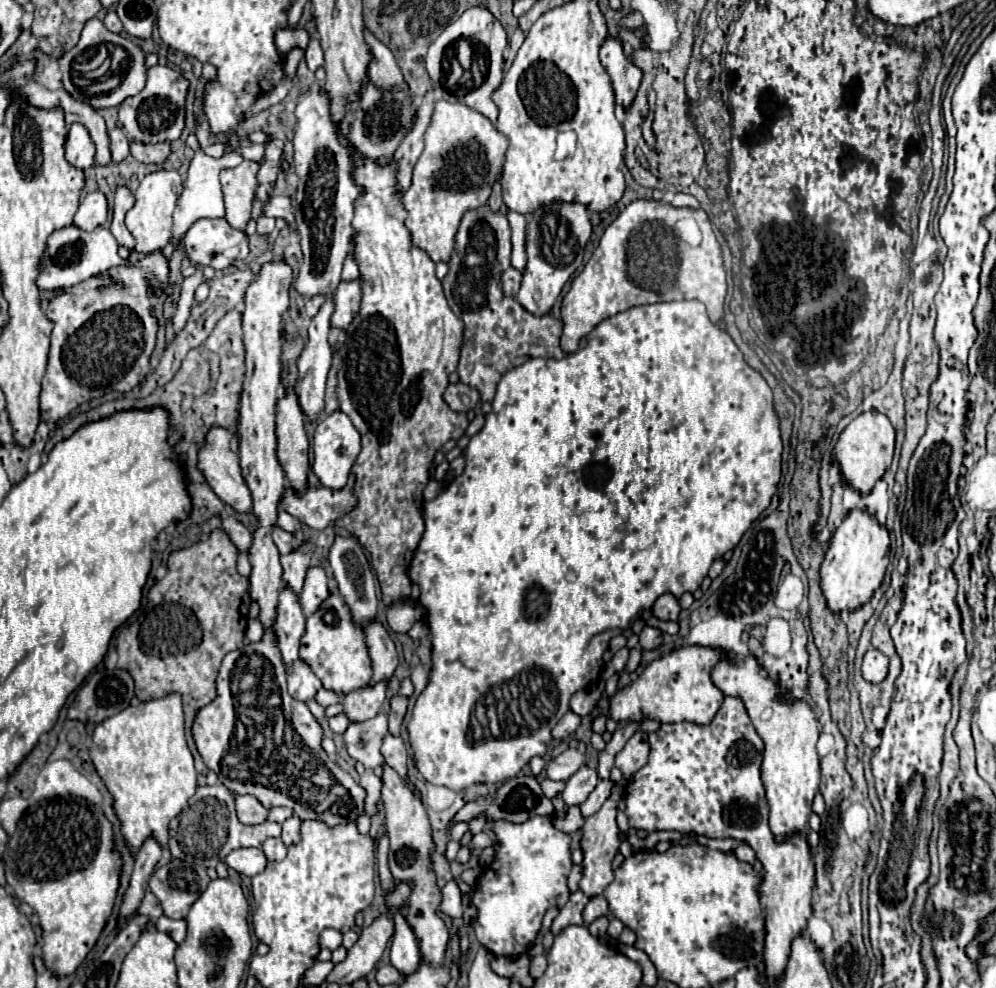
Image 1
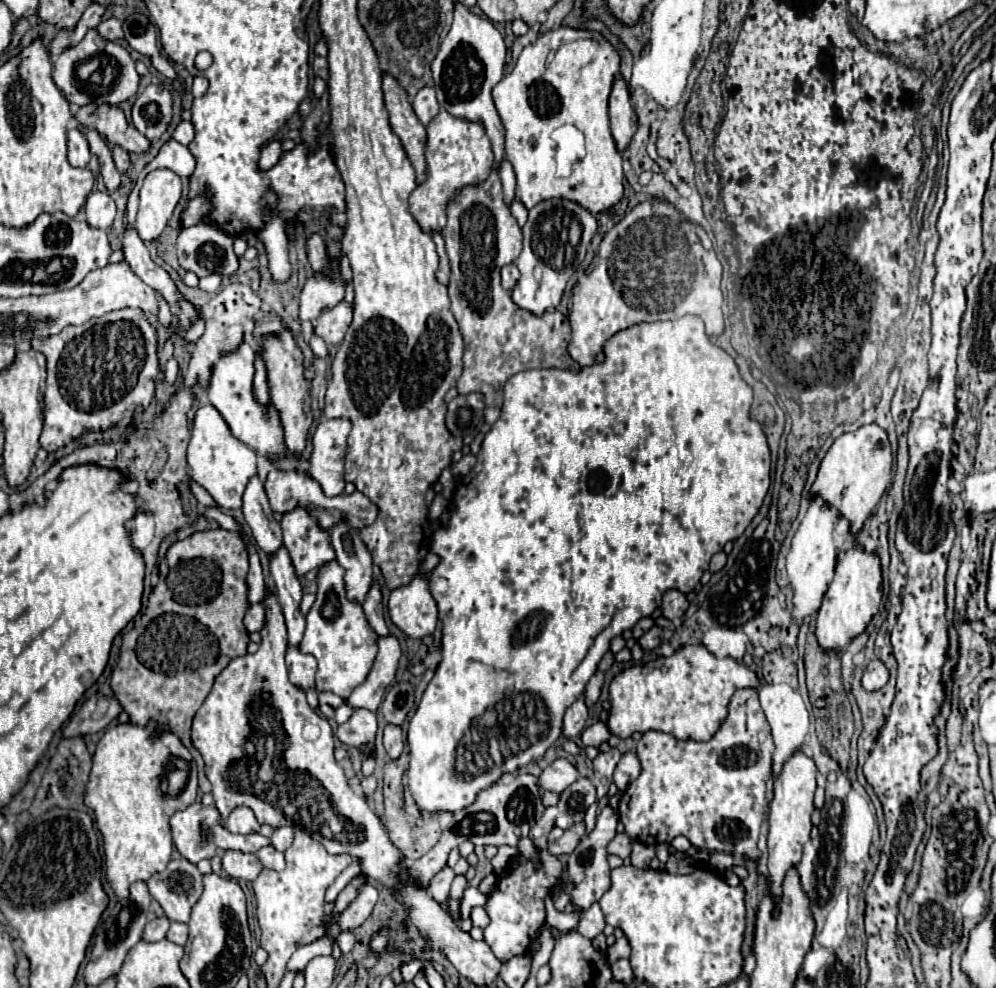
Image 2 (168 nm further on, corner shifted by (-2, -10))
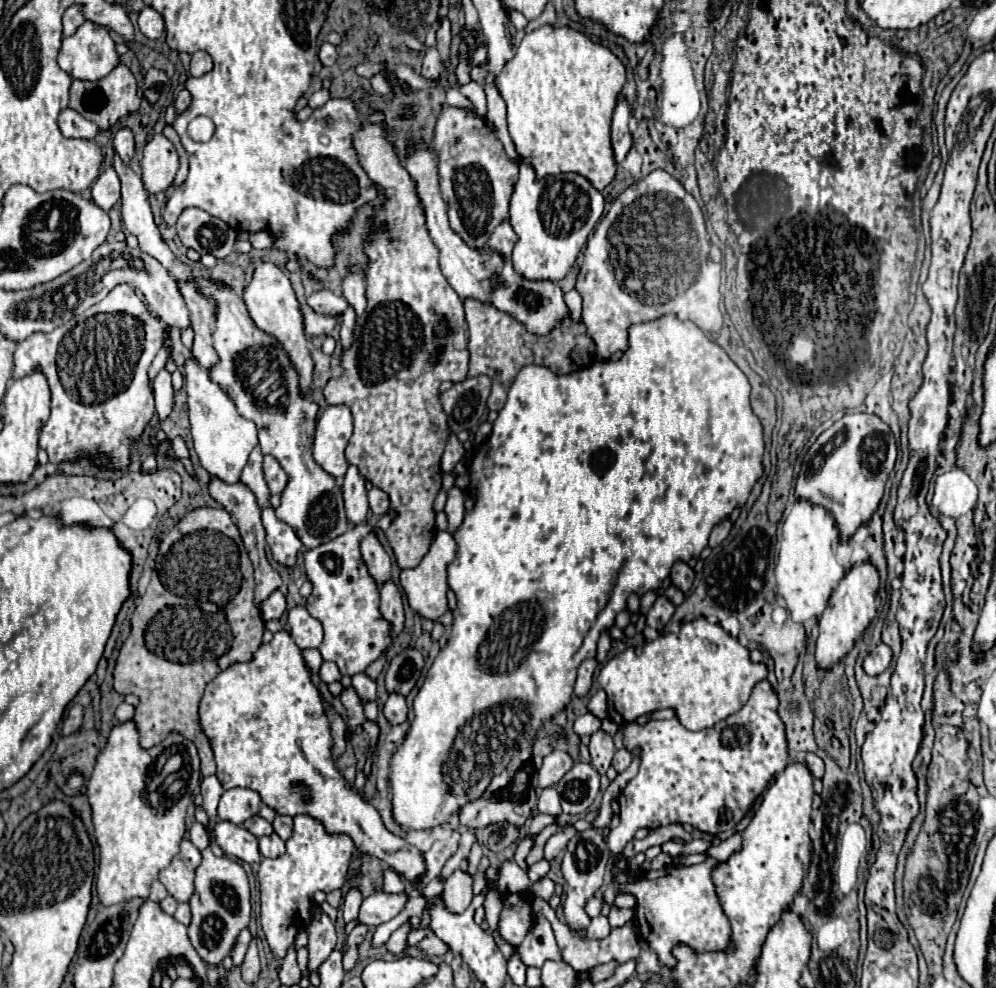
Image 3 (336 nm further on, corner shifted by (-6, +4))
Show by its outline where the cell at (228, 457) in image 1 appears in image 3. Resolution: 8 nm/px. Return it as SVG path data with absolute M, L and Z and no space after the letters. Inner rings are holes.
M186 358L184 362L184 380L188 392L192 440L202 466L210 472L210 476L218 476L226 482L240 480L240 472L248 460L248 454L258 444L256 424L236 412L234 402L220 390L216 382L210 380L208 370L200 368L194 358Z

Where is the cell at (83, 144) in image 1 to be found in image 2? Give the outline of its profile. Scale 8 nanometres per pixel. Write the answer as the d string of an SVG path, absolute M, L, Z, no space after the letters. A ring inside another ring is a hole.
M78 128L68 130L68 162L74 168L86 168L90 162L88 142Z

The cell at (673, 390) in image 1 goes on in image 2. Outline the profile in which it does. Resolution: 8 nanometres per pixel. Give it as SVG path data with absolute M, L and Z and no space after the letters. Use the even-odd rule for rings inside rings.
M682 316L678 320L664 322L640 322L626 330L620 330L604 344L604 362L586 366L580 372L538 368L518 372L506 382L500 418L486 434L478 452L476 466L456 486L450 520L434 532L432 552L440 556L440 562L430 572L428 584L430 594L438 604L438 618L442 622L442 660L408 726L410 770L406 772L406 778L412 798L420 810L428 810L430 814L440 810L462 810L476 800L476 794L480 790L492 786L502 774L516 772L530 762L538 762L544 752L560 738L562 716L566 708L580 698L578 688L584 690L588 678L596 672L600 658L608 650L608 642L624 630L632 629L642 616L650 616L660 606L666 590L680 590L684 594L690 594L700 582L702 574L708 570L710 558L722 552L726 542L736 540L744 534L768 494L772 464L766 434L762 432L760 424L750 418L750 406L752 388L740 378L736 362L708 338L704 322L698 316ZM578 662L582 664L578 666ZM572 672L574 686L568 682ZM484 712L502 714L502 726L484 726ZM458 738L462 738L460 744ZM510 754L516 754L516 762L502 762L504 758L510 758ZM458 770L462 770L462 774L476 776L460 776Z

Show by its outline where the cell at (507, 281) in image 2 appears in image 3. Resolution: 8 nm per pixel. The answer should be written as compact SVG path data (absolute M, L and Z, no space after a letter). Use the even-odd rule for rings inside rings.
M504 220L504 222L500 222L500 224L494 228L494 232L490 234L488 246L492 246L496 252L502 252L502 256L510 256L516 240L518 240L518 236L516 236L516 232L512 230L510 220Z

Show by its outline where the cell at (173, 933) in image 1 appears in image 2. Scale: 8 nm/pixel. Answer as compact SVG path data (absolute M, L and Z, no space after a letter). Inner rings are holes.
M178 922L170 924L170 930L168 930L166 938L168 938L170 942L174 942L174 944L184 946L184 944L186 944L186 938L188 938L188 926L186 926L186 924L178 924Z

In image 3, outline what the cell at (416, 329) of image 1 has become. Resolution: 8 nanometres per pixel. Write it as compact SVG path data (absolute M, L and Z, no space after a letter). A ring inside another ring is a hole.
M374 114L354 136L354 148L358 152L362 168L370 180L386 194L386 206L376 214L386 228L370 236L366 242L366 254L370 266L366 272L366 296L368 308L356 320L354 342L342 354L344 374L326 384L324 396L328 402L342 402L352 410L354 434L346 446L346 458L350 464L366 476L368 482L382 488L390 496L390 512L396 512L396 520L386 530L386 538L398 558L400 568L414 568L428 552L434 534L434 510L432 502L440 490L442 470L440 458L448 440L446 414L440 404L438 386L445 381L464 381L468 374L468 332L464 320L462 298L454 292L438 266L438 248L428 236L426 218L414 192L414 180L402 168L400 158L386 140L386 126L380 114Z

